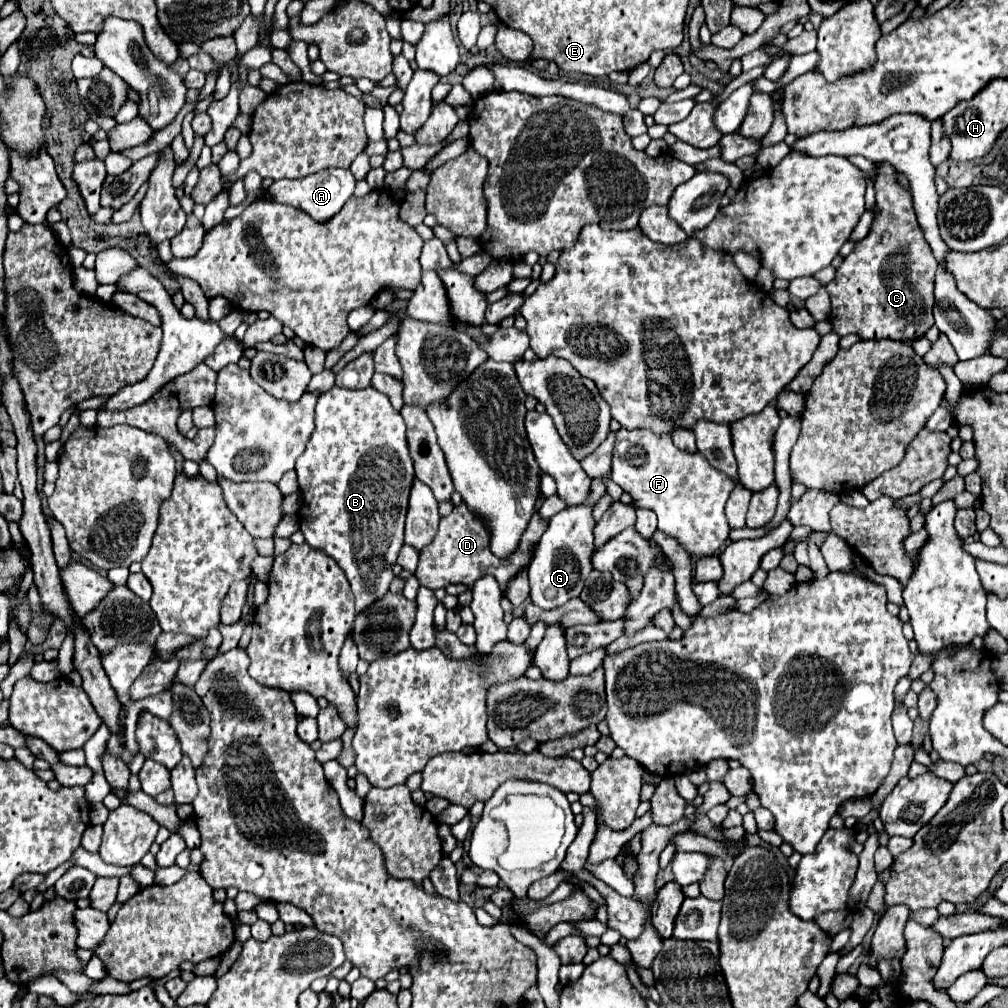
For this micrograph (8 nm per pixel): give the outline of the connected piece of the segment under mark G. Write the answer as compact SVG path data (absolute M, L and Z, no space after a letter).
M597 476L591 480L589 496L579 506L569 506L567 510L555 514L549 522L549 528L541 536L533 562L529 566L529 584L531 584L531 602L537 604L543 610L553 610L563 606L567 600L577 598L583 590L583 582L593 570L591 566L591 554L593 554L593 528L595 520L591 516L593 506L599 502L599 498L607 492L605 482L609 476Z

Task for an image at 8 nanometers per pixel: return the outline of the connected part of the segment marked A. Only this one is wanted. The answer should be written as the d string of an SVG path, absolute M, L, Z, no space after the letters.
M329 168L329 170L323 170L323 172L317 172L315 176L307 176L303 180L275 180L273 182L273 192L267 192L267 194L275 202L295 206L295 208L307 212L315 222L325 224L353 196L353 190L355 190L355 176L349 170Z

